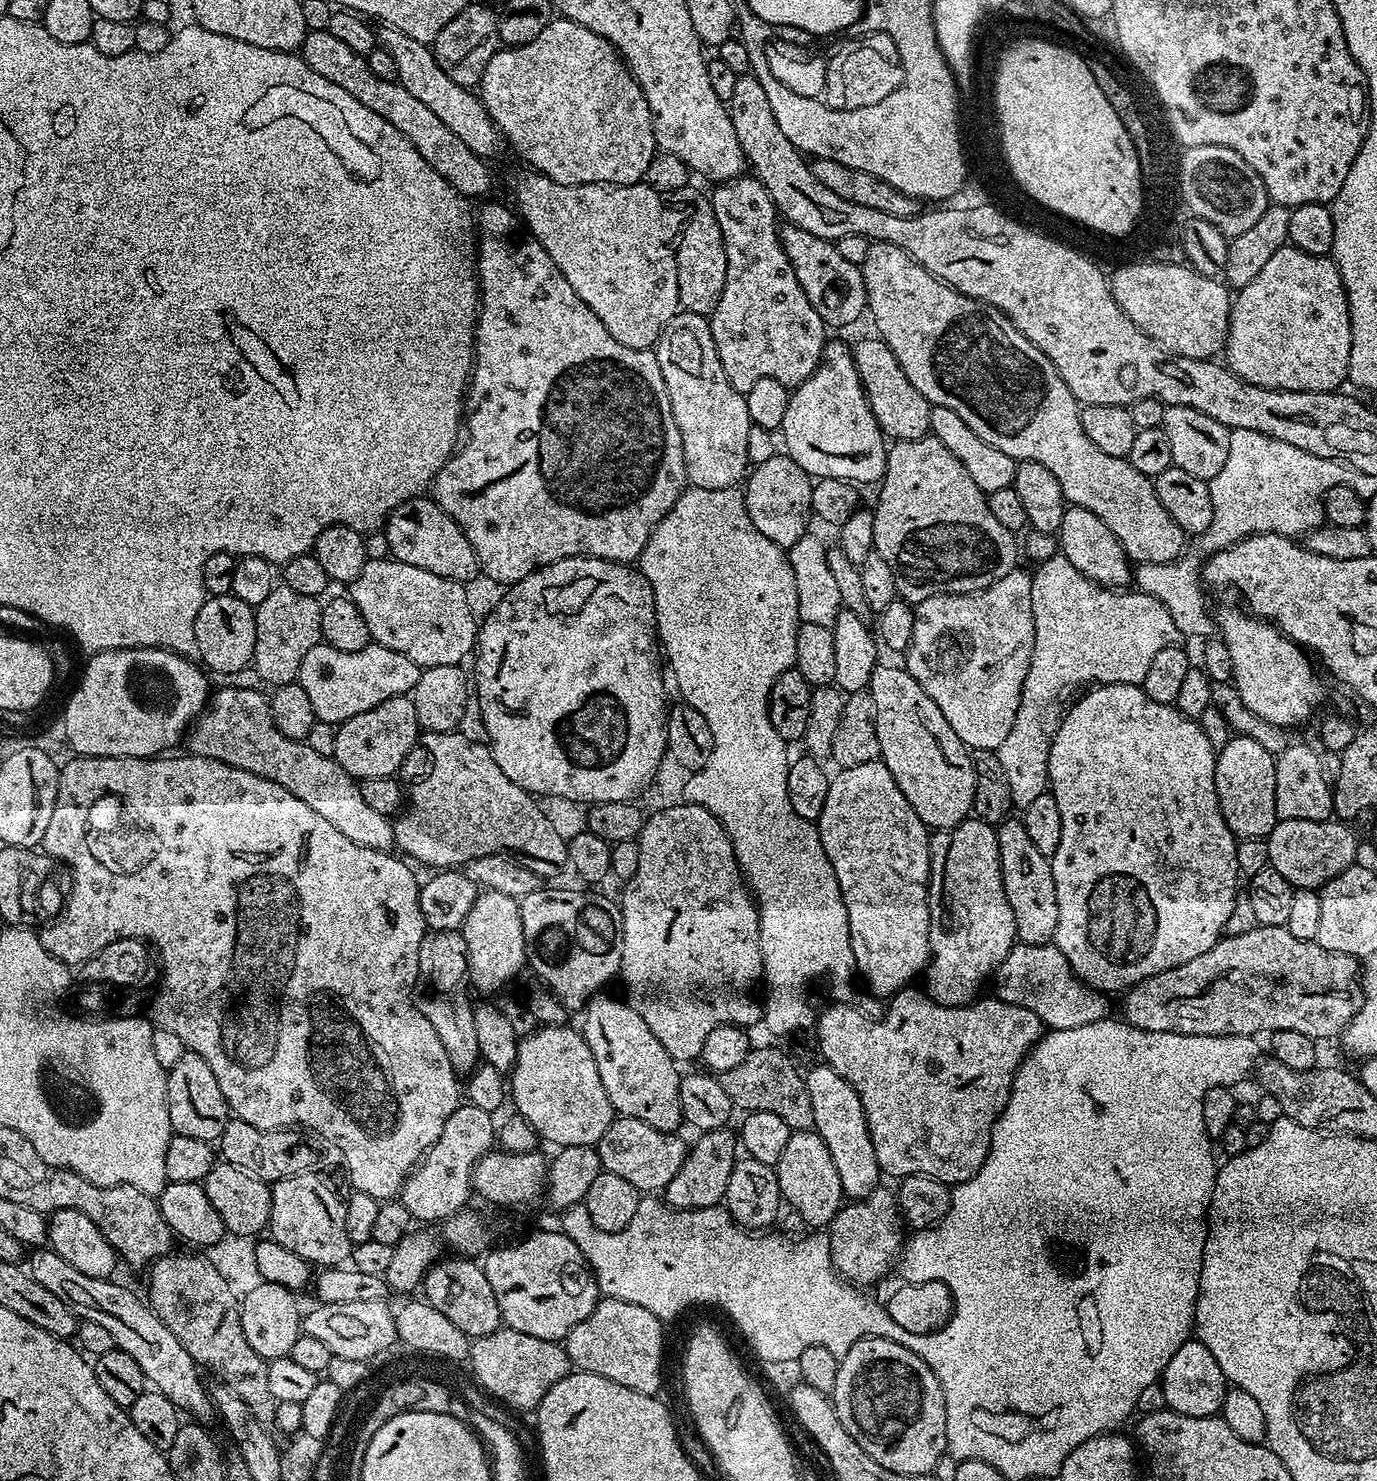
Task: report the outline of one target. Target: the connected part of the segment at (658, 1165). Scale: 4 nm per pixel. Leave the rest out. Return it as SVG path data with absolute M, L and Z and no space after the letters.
M617 1115L612 1125L602 1134L595 1144L600 1159L600 1167L610 1174L618 1174L618 1178L626 1178L630 1186L634 1186L641 1194L656 1194L664 1189L682 1170L682 1162L688 1156L689 1145L684 1144L680 1134L654 1130L654 1126L646 1126L646 1122L638 1122L638 1118Z

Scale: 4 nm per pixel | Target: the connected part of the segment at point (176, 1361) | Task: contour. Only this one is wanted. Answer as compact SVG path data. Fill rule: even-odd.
M36 1250L27 1257L26 1267L34 1282L51 1290L80 1320L95 1322L104 1327L110 1338L114 1338L117 1348L121 1348L142 1370L145 1381L155 1391L166 1394L181 1413L188 1412L193 1421L205 1426L214 1420L214 1405L209 1385L204 1385L201 1369L194 1358L186 1354L186 1346L170 1334L166 1322L158 1318L143 1299L140 1300L124 1284L115 1284L115 1279L89 1278L87 1274L78 1274L74 1266L62 1262L58 1254L51 1250ZM33 1254L33 1256L32 1256Z

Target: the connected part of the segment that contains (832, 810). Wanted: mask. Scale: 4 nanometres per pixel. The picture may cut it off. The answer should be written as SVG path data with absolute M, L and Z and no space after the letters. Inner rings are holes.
M871 760L862 766L840 768L837 776L833 775L826 790L826 806L822 806L822 814L818 821L822 846L826 850L826 858L830 858L830 866L834 866L834 874L838 878L840 893L846 906L848 925L850 926L850 946L854 950L856 971L876 992L895 994L902 988L909 987L916 975L925 971L928 963L928 931L930 930L930 910L928 909L928 874L932 870L932 854L930 851L930 829L924 825L922 818L914 814L910 802L906 802L906 794L898 790L898 782L894 782L894 774L886 770L880 760Z

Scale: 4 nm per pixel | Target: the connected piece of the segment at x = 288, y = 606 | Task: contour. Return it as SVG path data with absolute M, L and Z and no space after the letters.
M283 586L273 587L270 598L266 602L255 605L256 637L254 638L254 654L251 667L271 686L293 683L299 677L302 658L306 658L307 652L321 643L320 639L320 605L321 601L315 596L303 596L294 594L294 590Z

